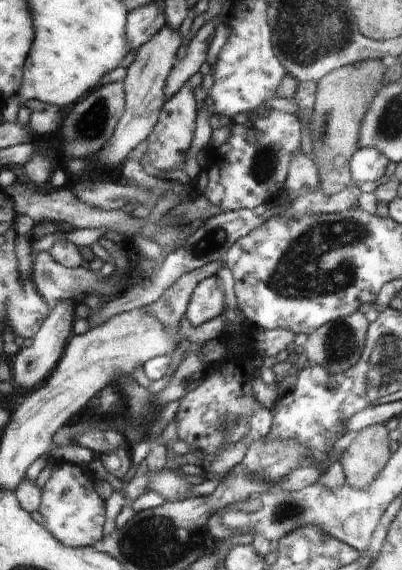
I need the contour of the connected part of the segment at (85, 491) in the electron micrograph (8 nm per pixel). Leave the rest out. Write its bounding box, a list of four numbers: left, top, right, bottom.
[37,460,105,547]

